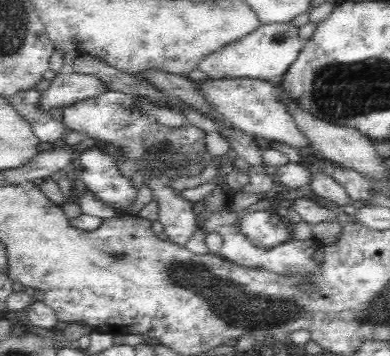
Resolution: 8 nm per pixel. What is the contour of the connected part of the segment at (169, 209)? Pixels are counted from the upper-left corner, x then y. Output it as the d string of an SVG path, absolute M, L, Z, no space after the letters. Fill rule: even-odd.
M103 91L97 93L95 97L90 97L85 101L74 103L72 106L65 107L64 111L58 114L62 123L66 126L68 132L76 131L85 134L87 138L101 141L105 148L116 154L120 160L132 159L137 162L140 170L143 169L142 178L144 183L150 188L152 199L157 204L158 219L163 224L167 237L173 243L185 246L193 231L197 226L196 215L194 214L194 203L184 198L181 193L183 190L173 188L170 182L181 177L195 177L202 174L203 169L197 169L198 174L181 174L178 171L185 169L188 165L197 165L203 163L207 157L206 134L196 126L187 124L179 128L167 127L157 122L157 118L153 118L153 114L149 110L141 109L136 104L137 96L121 93L119 91Z

